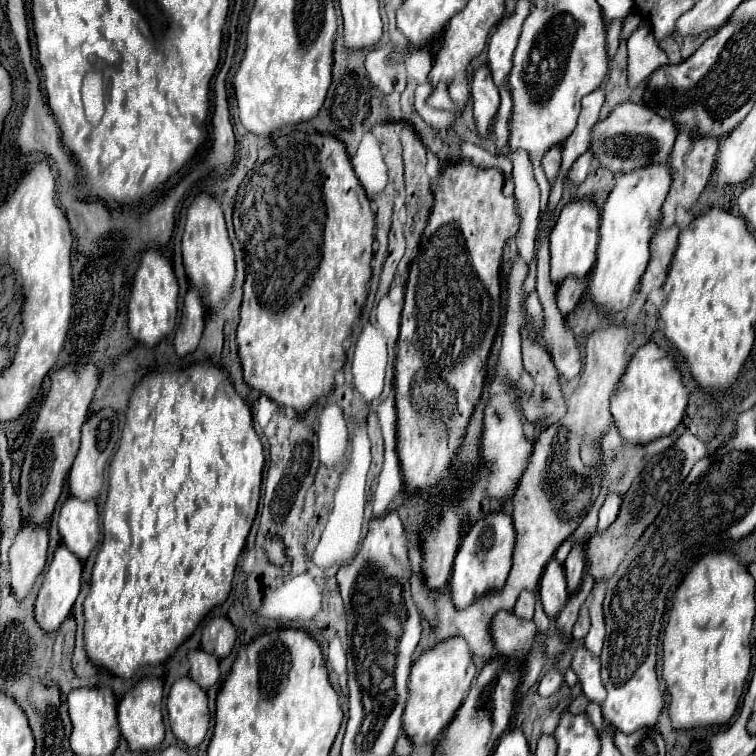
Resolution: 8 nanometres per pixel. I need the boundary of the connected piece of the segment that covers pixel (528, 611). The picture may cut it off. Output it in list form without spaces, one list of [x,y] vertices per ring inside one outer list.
[[[522,590],[518,600],[516,600],[516,606],[514,606],[514,614],[520,616],[520,618],[526,618],[530,620],[534,616],[534,604],[536,604],[536,596],[532,590]]]

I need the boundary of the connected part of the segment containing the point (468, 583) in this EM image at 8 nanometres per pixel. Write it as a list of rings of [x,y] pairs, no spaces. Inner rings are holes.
[[[504,510],[490,512],[470,526],[456,554],[454,570],[450,578],[450,592],[456,608],[464,608],[472,600],[480,598],[480,594],[486,594],[488,588],[500,588],[504,584],[504,578],[508,576],[508,570],[512,566],[514,542],[516,542],[516,534],[514,534],[512,518]]]

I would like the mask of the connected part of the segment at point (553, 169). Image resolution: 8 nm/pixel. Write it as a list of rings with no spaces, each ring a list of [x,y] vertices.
[[[554,146],[550,148],[544,158],[542,158],[542,170],[544,174],[554,182],[556,176],[558,176],[558,170],[560,170],[560,146]]]

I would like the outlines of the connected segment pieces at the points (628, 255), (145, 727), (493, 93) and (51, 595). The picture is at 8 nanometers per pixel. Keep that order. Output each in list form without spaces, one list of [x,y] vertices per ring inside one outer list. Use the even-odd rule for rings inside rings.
[[[644,166],[616,178],[608,200],[600,212],[600,242],[596,266],[588,278],[588,294],[596,302],[598,310],[618,312],[626,308],[632,294],[650,260],[650,242],[656,234],[656,226],[662,220],[662,202],[670,190],[672,172],[670,166]]]
[[[144,676],[132,690],[124,694],[124,698],[118,702],[118,722],[120,722],[120,732],[126,738],[130,750],[152,750],[158,748],[160,742],[164,740],[164,724],[162,724],[162,712],[160,712],[160,702],[162,702],[162,680],[154,676]]]
[[[488,64],[478,66],[472,76],[472,100],[478,132],[480,136],[486,136],[500,106],[500,94],[492,82],[492,72]]]
[[[60,544],[56,550],[54,550],[54,556],[52,556],[52,562],[48,564],[48,570],[44,574],[44,582],[38,590],[38,596],[36,596],[36,622],[40,624],[40,628],[44,628],[46,632],[52,632],[52,630],[58,630],[58,626],[62,624],[64,618],[70,616],[72,612],[72,606],[76,602],[76,596],[80,592],[80,574],[82,574],[82,564],[80,560],[64,546]]]

